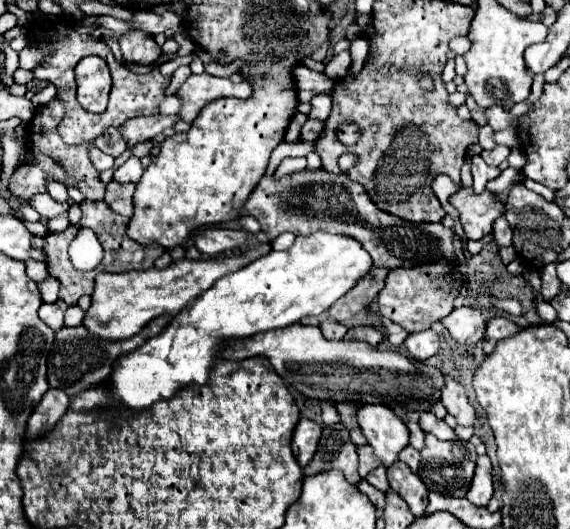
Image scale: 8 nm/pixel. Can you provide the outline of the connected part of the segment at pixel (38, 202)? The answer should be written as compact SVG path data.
M48 193L32 195L30 205L32 205L40 215L44 215L44 217L48 217L48 219L52 219L52 217L68 211L68 207L70 207L68 203L58 203L58 201L54 201Z

